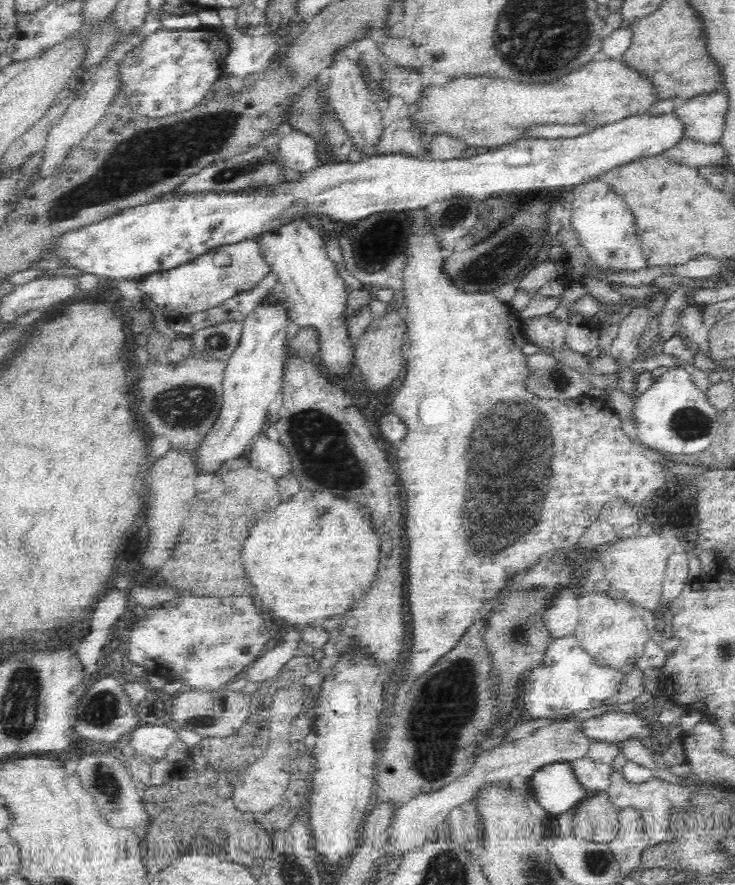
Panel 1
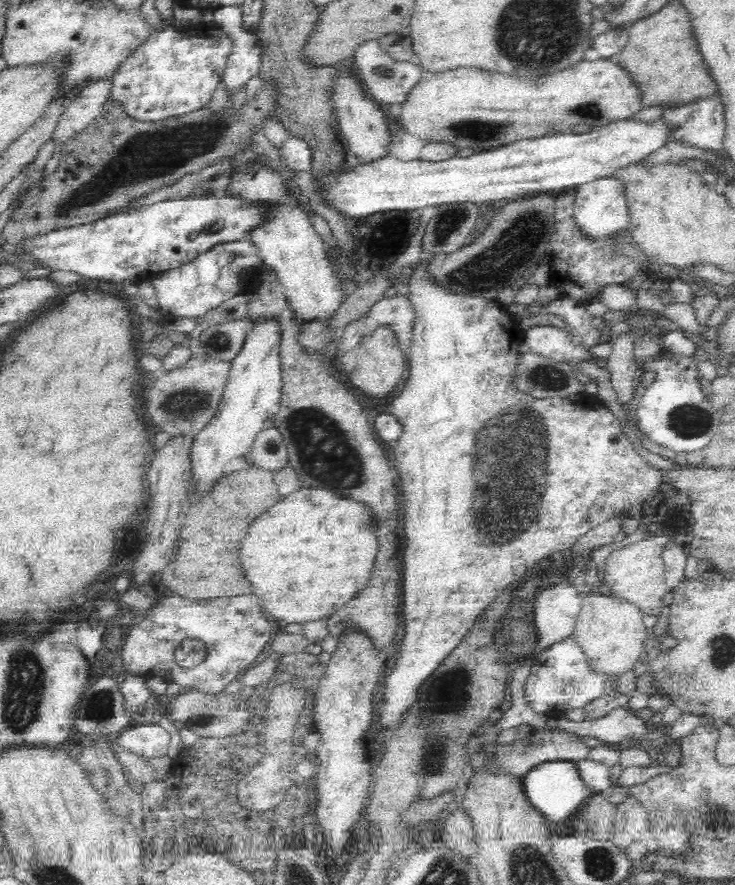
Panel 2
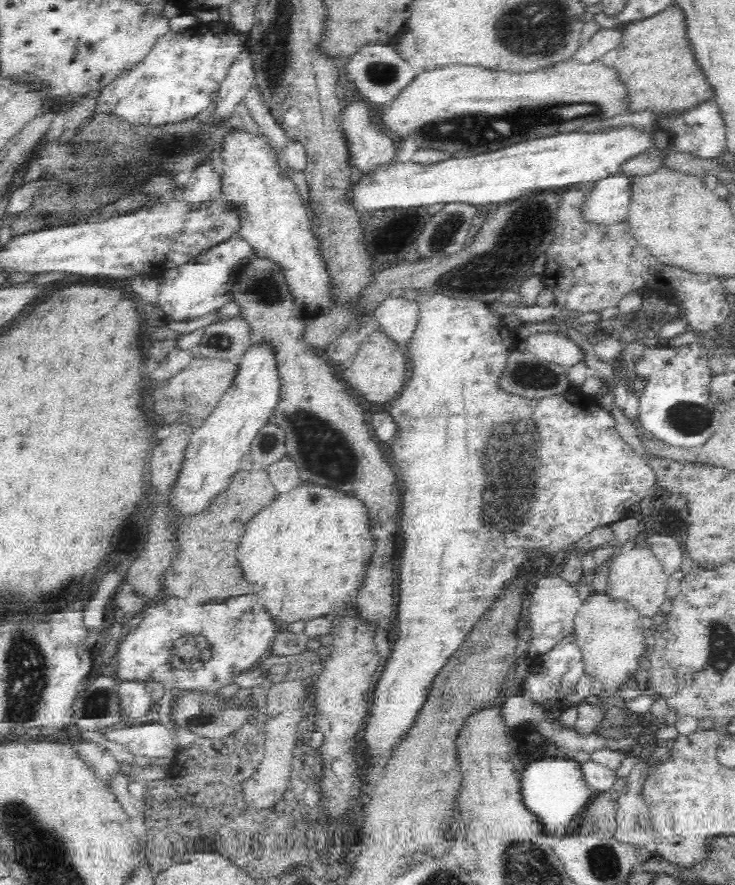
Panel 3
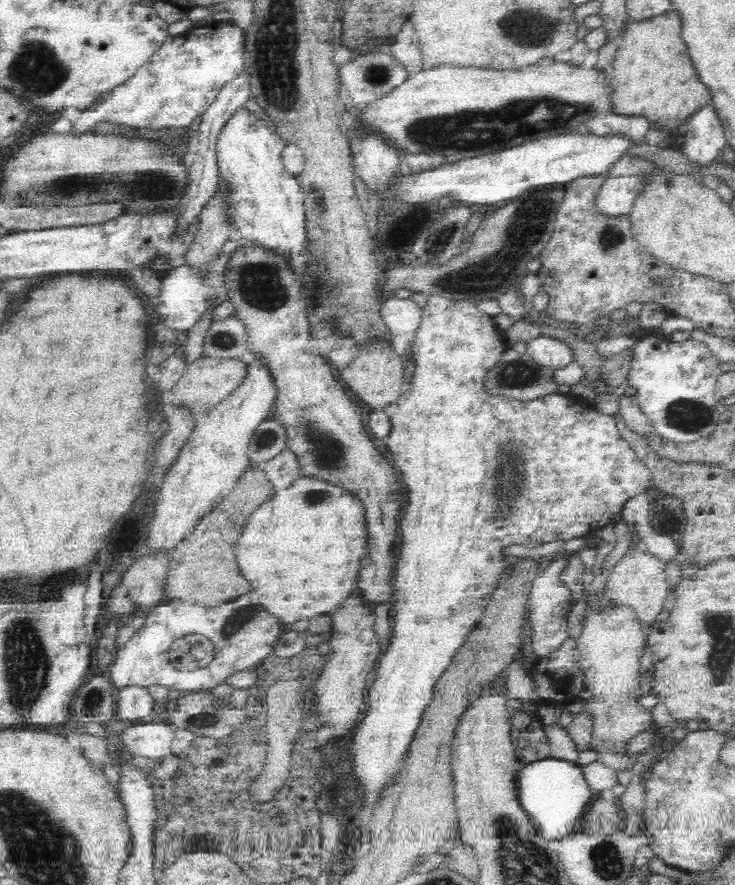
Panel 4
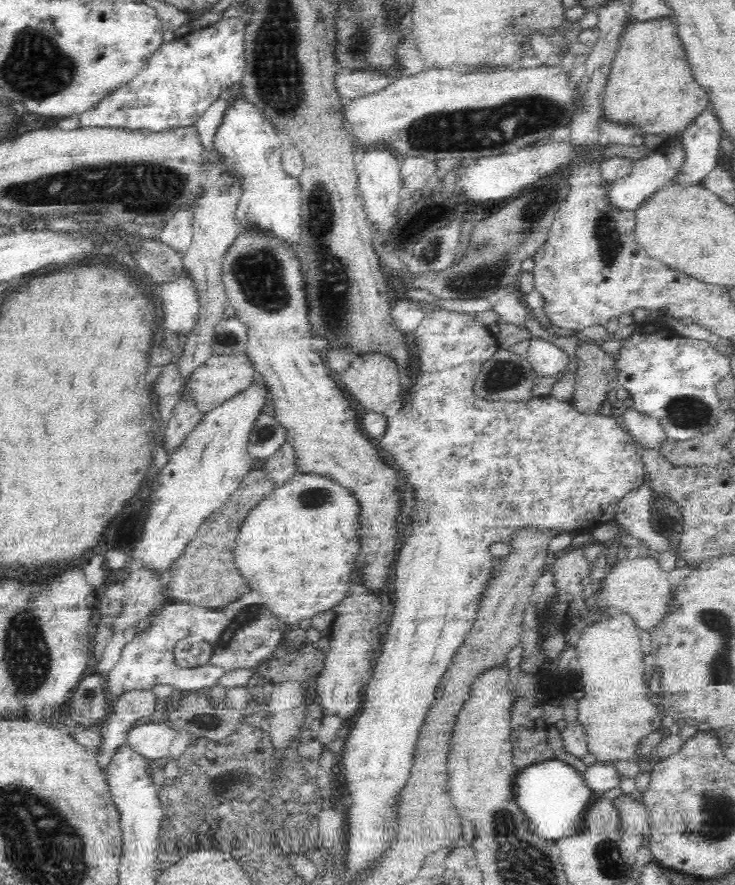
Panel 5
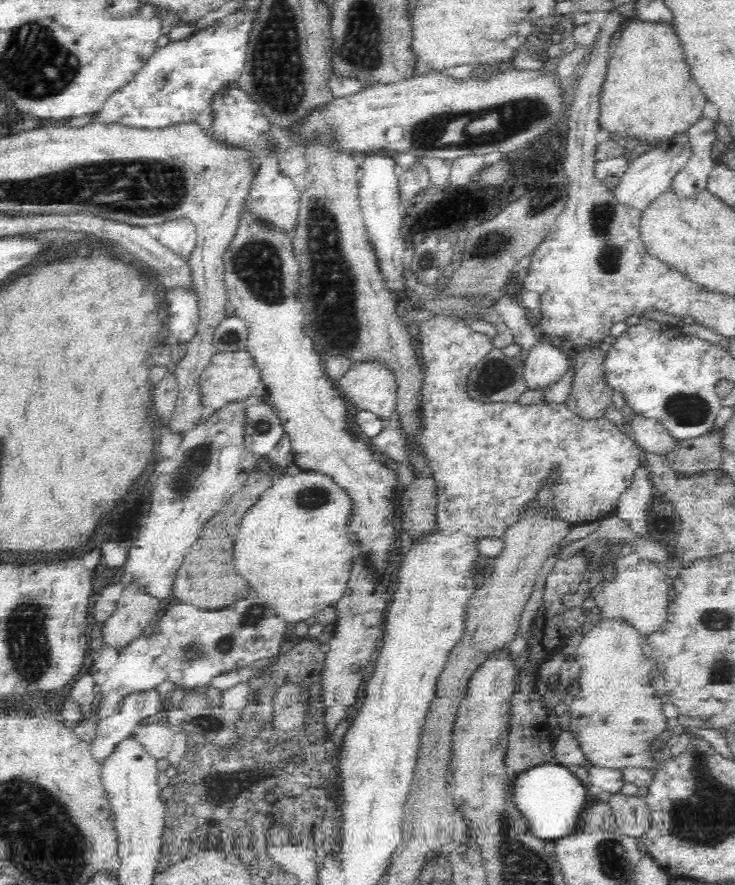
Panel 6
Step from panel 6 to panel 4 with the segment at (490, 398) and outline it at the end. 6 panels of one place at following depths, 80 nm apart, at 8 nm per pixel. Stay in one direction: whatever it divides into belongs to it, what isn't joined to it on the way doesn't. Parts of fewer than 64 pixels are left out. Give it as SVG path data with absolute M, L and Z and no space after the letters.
M509 348L502 354L496 368L486 374L486 389L492 395L502 395L519 401L536 400L548 394L558 393L560 382L556 382L556 369L538 364L528 353L520 354Z

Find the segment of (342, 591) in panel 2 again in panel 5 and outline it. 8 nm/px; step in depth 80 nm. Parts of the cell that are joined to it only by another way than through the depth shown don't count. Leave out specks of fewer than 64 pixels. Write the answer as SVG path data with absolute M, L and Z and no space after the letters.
M298 472L286 482L284 487L274 490L270 496L266 496L266 500L262 504L258 504L250 512L250 516L244 520L244 526L240 530L240 538L236 540L236 550L234 550L236 566L240 568L242 576L248 580L250 588L260 592L260 596L264 598L264 605L268 606L267 609L271 614L282 619L283 623L290 627L297 626L301 620L306 620L306 618L312 618L322 612L333 610L340 600L346 598L348 588L352 586L352 572L354 572L354 566L356 566L358 552L360 552L360 505L358 504L358 499L354 497L350 490L335 484L324 475L318 476L316 474L302 474Z

